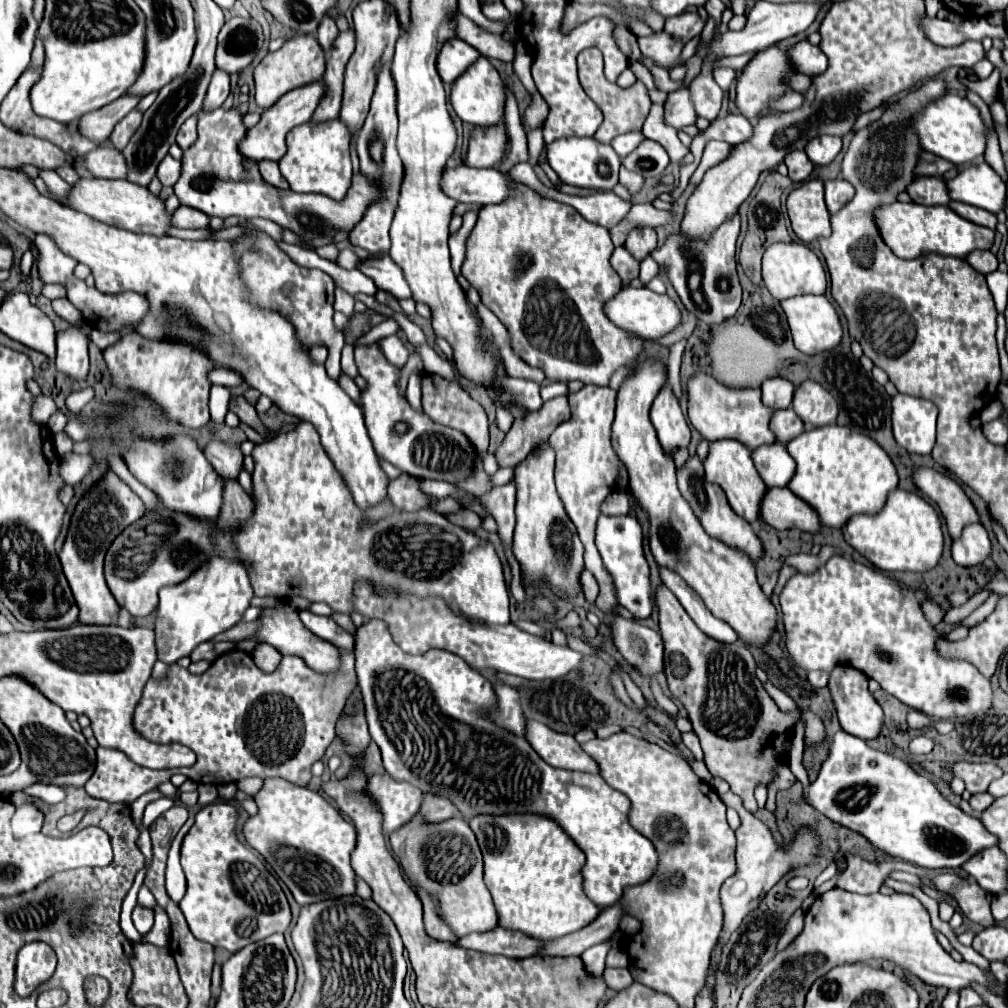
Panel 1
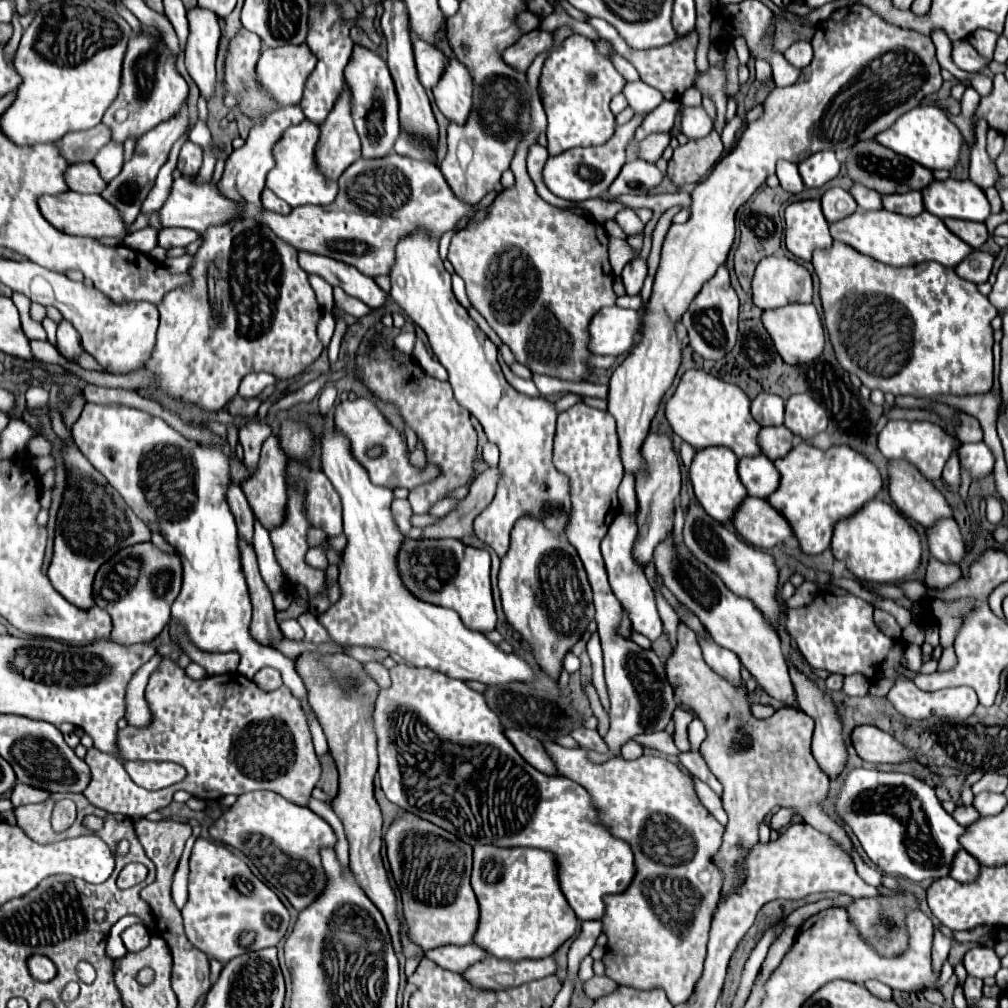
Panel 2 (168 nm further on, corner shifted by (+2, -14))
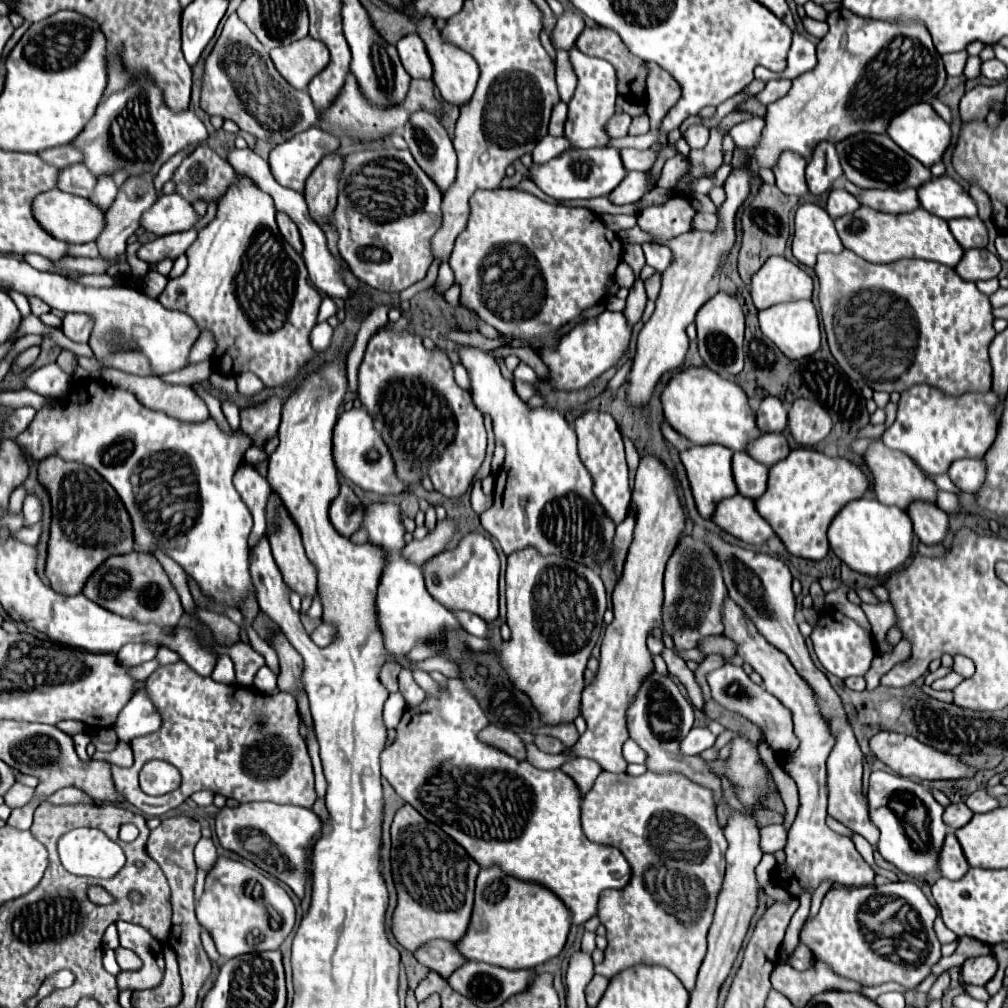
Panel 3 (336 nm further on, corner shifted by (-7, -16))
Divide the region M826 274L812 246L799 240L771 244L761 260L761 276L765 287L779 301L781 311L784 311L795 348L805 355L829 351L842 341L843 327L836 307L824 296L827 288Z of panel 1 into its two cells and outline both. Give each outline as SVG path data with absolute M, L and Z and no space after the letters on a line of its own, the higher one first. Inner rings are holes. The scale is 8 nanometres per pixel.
M791 241L790 243L774 243L764 251L761 260L761 276L768 293L778 301L791 296L815 294L824 295L827 288L827 272L818 259L812 246Z
M806 294L791 296L779 301L781 311L784 311L795 348L805 355L816 355L833 349L840 344L843 327L836 307L824 295Z

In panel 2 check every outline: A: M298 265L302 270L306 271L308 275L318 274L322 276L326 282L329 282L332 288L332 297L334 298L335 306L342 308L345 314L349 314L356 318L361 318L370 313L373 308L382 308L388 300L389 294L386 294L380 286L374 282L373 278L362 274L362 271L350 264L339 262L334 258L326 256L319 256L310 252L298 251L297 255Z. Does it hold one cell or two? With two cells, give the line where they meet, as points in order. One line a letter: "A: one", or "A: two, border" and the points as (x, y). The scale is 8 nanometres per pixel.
A: two, border (333, 287), (339, 285), (346, 293), (360, 299), (372, 309)

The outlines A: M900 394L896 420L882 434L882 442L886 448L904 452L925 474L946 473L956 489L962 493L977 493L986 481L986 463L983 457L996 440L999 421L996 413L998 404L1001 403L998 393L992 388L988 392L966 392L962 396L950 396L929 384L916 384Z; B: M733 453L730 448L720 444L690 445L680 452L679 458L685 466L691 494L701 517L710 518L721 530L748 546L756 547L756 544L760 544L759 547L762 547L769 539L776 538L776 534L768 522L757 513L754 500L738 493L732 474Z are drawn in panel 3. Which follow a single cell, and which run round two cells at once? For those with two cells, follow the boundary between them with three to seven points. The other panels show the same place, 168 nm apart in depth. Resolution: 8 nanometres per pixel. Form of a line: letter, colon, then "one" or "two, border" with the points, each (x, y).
A: two, border (982, 458), (963, 457), (955, 459), (946, 472)
B: two, border (737, 493), (729, 498), (722, 499), (714, 508), (711, 517)

